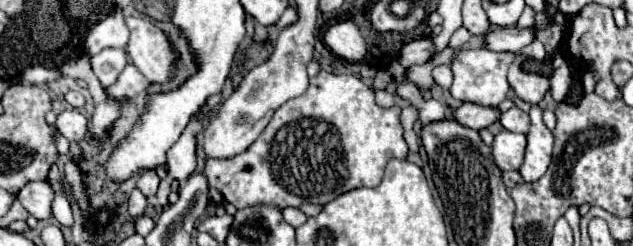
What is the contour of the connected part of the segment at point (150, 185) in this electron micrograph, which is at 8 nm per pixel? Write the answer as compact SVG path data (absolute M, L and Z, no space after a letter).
M146 170L140 178L138 178L138 190L144 194L144 196L152 196L152 194L156 194L156 190L158 190L158 184L160 184L160 178L158 178L158 174L154 172L154 170Z

